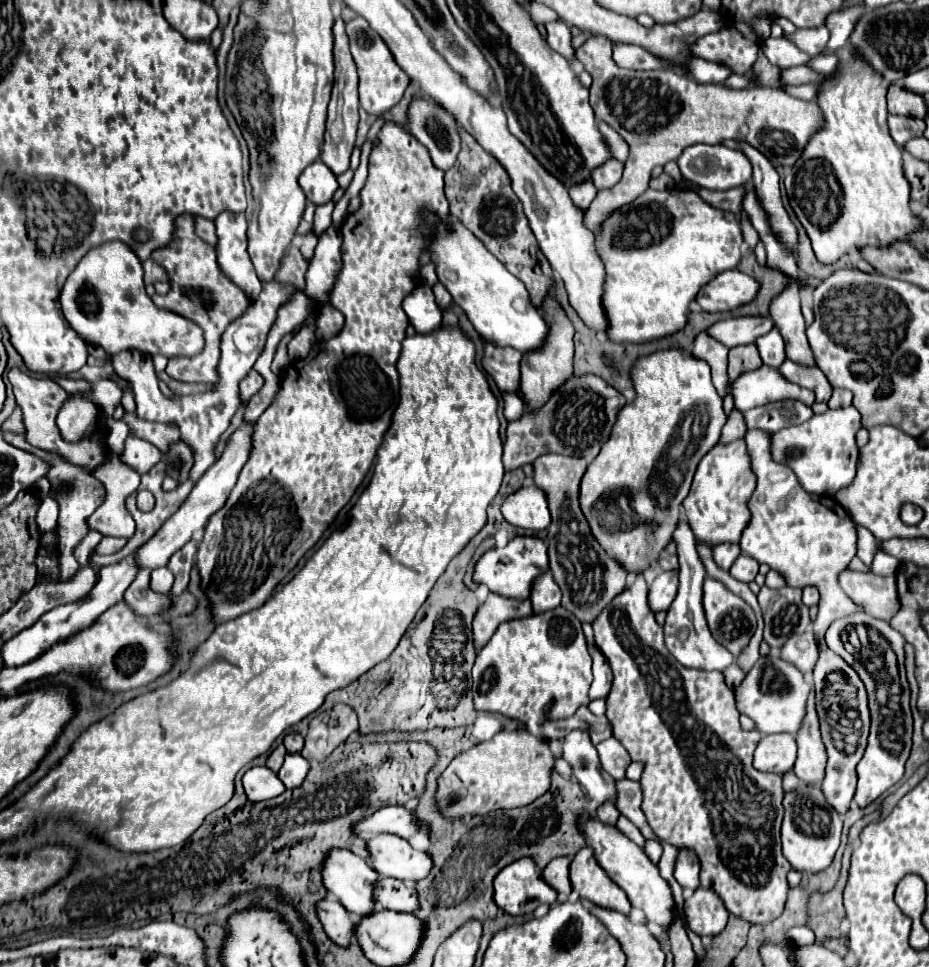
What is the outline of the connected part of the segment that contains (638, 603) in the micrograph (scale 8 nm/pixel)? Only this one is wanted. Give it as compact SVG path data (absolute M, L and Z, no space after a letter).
M636 575L634 583L630 587L626 587L620 595L616 595L616 599L612 599L612 603L592 621L592 629L594 629L594 643L598 645L598 649L606 655L608 663L610 663L610 669L612 669L612 675L614 675L614 681L612 681L612 689L606 697L606 705L608 705L608 711L606 711L606 717L608 721L612 723L612 731L614 731L614 737L626 747L626 751L630 753L632 761L642 761L644 763L644 775L640 779L642 783L642 791L644 791L644 801L642 801L642 811L648 819L648 825L652 827L652 831L664 839L666 843L674 845L674 847L688 847L690 851L694 851L700 859L700 883L702 887L708 887L708 889L714 889L724 905L728 907L730 913L742 917L744 921L750 921L750 923L772 923L774 919L778 919L784 911L784 903L786 903L786 895L788 895L788 881L786 881L786 875L790 871L790 863L788 859L784 859L782 855L782 847L780 847L780 825L782 825L782 797L784 797L784 791L782 791L782 777L776 775L776 773L764 773L764 771L758 771L754 769L752 765L752 755L754 755L754 749L760 741L760 731L744 731L740 727L740 713L734 705L734 691L726 687L724 683L724 675L720 671L698 671L698 669L688 669L684 665L680 665L676 659L672 659L670 651L666 649L664 645L664 627L654 619L654 613L648 605L648 585L646 585L646 579L644 575Z

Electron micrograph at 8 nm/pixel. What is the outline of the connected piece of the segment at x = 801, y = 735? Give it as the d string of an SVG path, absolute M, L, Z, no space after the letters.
M812 691L808 697L808 703L806 703L806 715L802 719L802 727L796 735L796 743L798 743L798 759L794 765L796 775L804 783L822 783L824 769L826 769L826 751L824 751L824 743L820 739Z

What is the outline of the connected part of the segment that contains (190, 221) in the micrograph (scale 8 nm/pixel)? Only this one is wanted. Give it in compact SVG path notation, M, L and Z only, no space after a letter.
M184 213L176 217L174 221L174 233L172 241L152 253L152 259L160 263L168 275L170 275L170 293L168 295L156 295L152 297L154 305L160 309L176 311L194 323L198 323L204 331L206 345L200 355L192 359L170 359L166 373L180 381L202 381L202 383L216 383L216 363L220 359L220 337L224 329L240 317L248 309L248 301L244 293L238 287L232 287L232 283L220 273L216 267L216 251L212 245L204 243L194 233L194 217Z

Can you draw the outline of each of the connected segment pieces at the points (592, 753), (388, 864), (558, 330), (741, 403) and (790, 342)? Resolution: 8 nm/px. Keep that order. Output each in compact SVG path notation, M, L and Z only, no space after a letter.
M570 731L566 735L562 757L572 765L576 779L580 781L584 793L602 805L606 801L616 803L616 779L608 775L598 761L598 753L590 741L588 731Z
M380 835L368 841L368 851L374 859L374 869L400 881L422 881L430 875L434 861L426 851L414 849L398 835Z
M554 285L550 287L550 293L544 297L542 305L540 305L542 313L544 313L544 321L548 325L548 335L544 339L544 345L522 353L522 361L520 361L520 373L522 373L522 393L528 399L530 407L540 407L540 403L544 403L544 399L548 399L548 395L552 395L552 391L572 375L572 357L574 357L574 343L572 343L572 335L574 335L574 327L564 311L564 307L558 303L556 293L554 293Z
M762 365L756 371L744 373L732 385L732 393L734 393L734 405L740 411L768 405L780 399L798 399L808 405L814 403L812 391L790 383L778 369L770 365Z
M788 279L784 289L770 301L770 317L778 327L784 343L786 357L796 359L796 363L814 365L812 351L808 351L808 339L804 333L804 317L800 313L800 287L796 281Z

